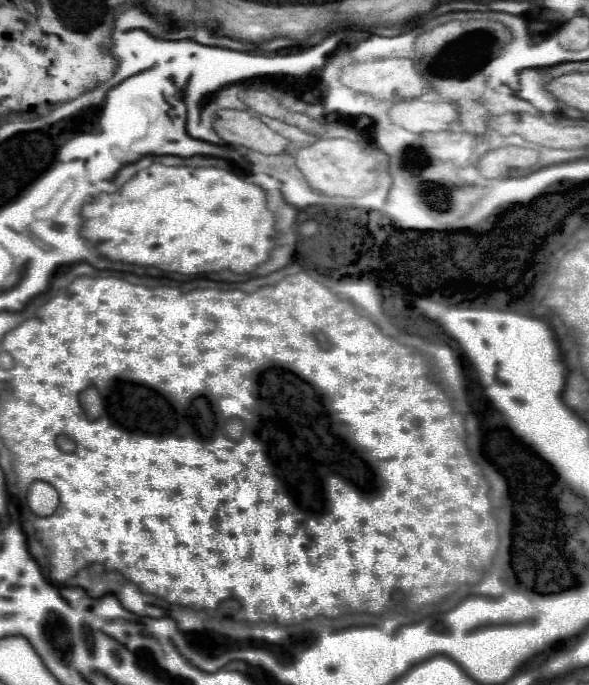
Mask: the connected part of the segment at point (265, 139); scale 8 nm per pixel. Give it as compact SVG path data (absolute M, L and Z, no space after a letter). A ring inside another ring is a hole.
M221 109L213 119L215 133L227 145L241 145L259 153L283 153L291 149L291 143L271 131L251 111Z

